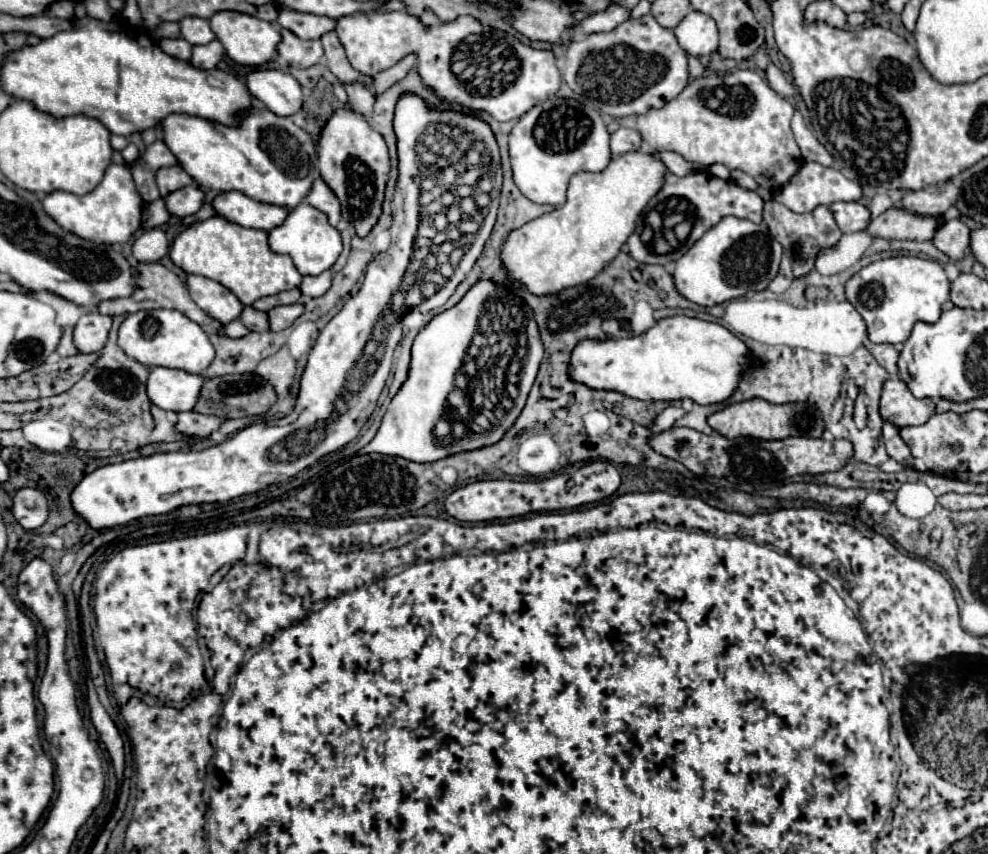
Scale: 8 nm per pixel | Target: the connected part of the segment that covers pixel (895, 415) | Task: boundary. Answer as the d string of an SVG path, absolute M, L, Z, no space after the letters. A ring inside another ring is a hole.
M887 380L881 394L881 416L897 428L925 424L935 414L931 398L915 398L903 380Z

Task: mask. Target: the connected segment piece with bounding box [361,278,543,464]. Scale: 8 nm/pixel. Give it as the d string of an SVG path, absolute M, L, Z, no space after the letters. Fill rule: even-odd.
M491 278L475 282L453 308L447 308L441 314L433 316L433 320L417 334L411 350L409 378L405 386L401 386L399 394L391 400L387 414L383 416L383 422L377 430L377 436L361 449L361 454L389 454L389 456L401 456L417 464L431 464L455 456L459 452L471 452L497 444L525 408L541 360L543 360L543 342L529 304L523 298L519 298L509 286L503 286ZM479 326L497 332L497 336L501 330L501 338L489 338L491 364L493 364L491 374L495 374L495 378L491 378L491 416L505 414L505 418L497 422L495 432L489 434L469 432L465 438L455 440L449 446L443 446L433 436L433 428L443 418L447 396L455 388L455 374L463 366L463 358L467 354L473 336L479 332Z

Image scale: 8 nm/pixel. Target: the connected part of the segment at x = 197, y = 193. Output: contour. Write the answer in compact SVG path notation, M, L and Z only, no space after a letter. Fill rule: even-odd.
M191 184L191 186L185 186L185 188L169 194L165 198L165 202L167 202L167 210L173 216L189 216L189 214L199 212L199 208L205 202L205 192L197 184Z

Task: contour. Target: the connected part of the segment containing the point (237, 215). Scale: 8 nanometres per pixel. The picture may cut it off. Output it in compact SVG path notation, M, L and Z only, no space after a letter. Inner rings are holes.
M225 192L213 200L213 208L219 216L235 222L243 228L259 228L259 230L273 230L285 222L289 210L275 204L257 202L243 192Z

